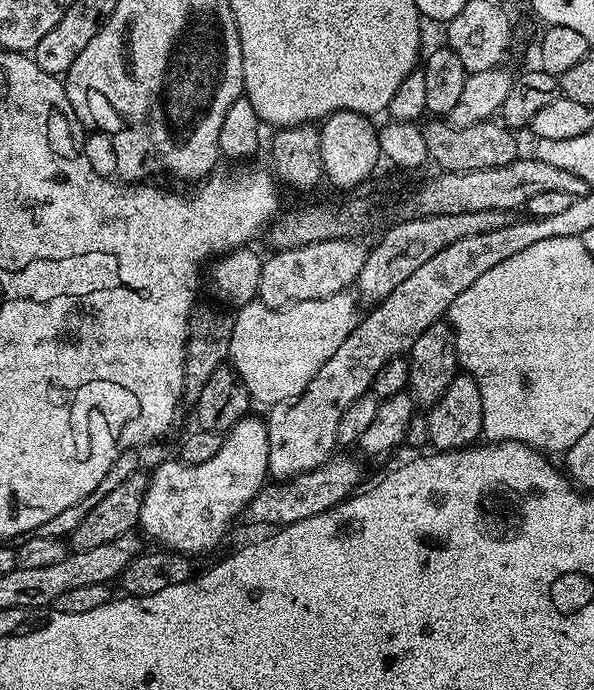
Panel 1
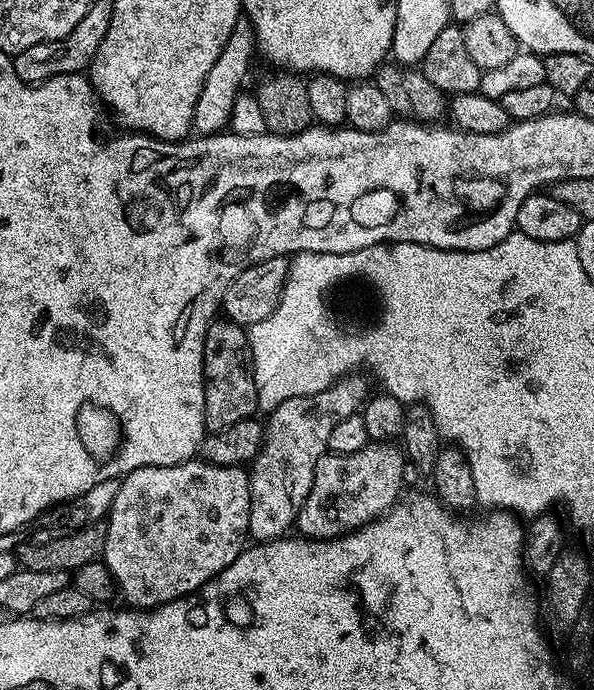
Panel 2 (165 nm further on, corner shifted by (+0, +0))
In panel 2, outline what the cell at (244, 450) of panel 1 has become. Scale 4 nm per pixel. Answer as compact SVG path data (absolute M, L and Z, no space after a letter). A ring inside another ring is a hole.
M200 458L174 466L142 466L120 480L118 494L106 515L103 561L116 580L123 603L136 610L151 610L189 596L210 582L238 558L249 535L250 482L243 467L223 468Z

